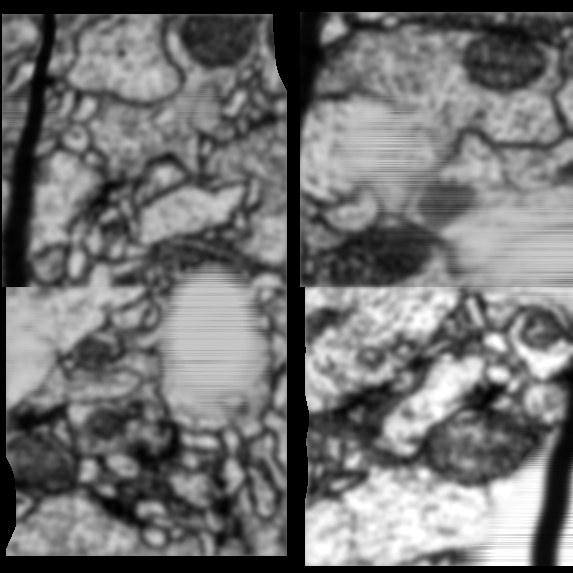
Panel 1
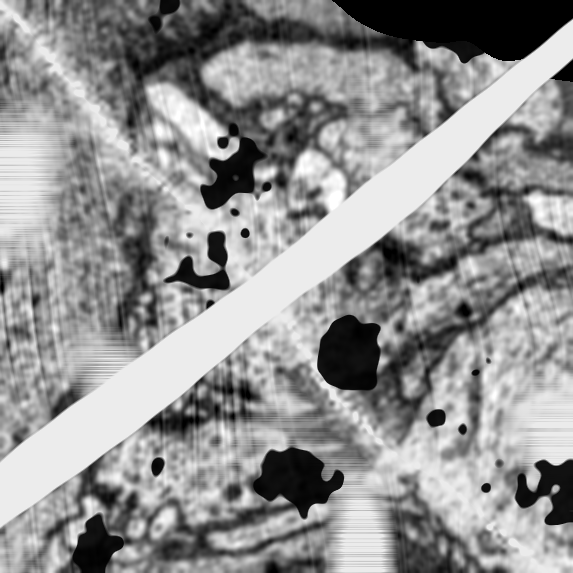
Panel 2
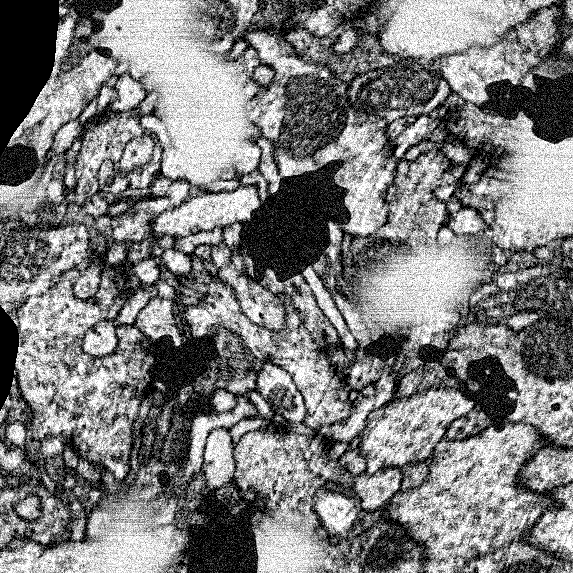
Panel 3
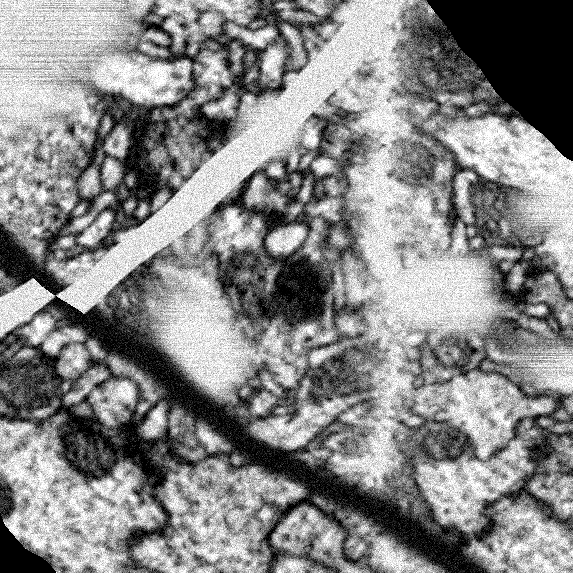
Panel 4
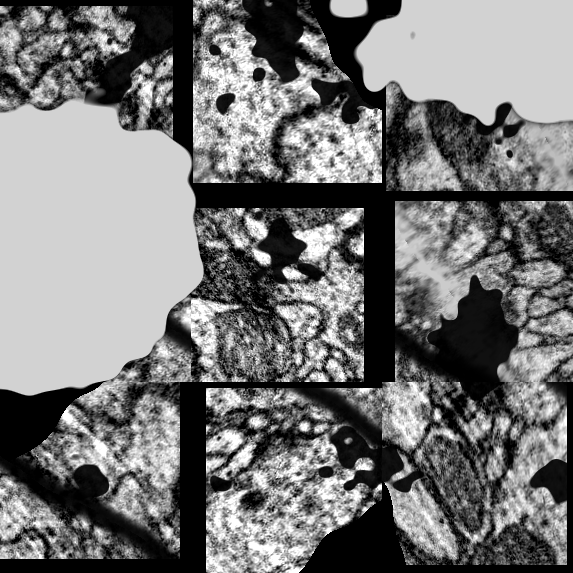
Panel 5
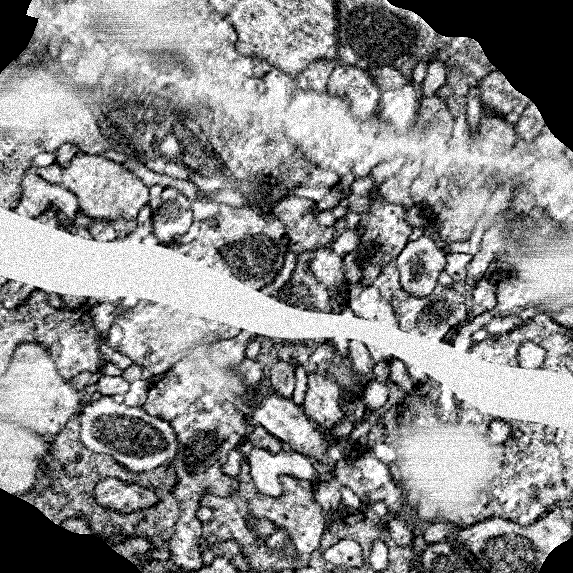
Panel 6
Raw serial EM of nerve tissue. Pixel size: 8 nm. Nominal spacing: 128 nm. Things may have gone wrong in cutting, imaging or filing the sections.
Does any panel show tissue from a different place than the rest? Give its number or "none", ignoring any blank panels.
2

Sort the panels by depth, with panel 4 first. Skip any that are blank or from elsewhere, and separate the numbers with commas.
4, 5, 3, 6, 1

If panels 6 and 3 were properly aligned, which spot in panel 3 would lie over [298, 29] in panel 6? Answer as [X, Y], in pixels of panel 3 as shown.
[464, 481]

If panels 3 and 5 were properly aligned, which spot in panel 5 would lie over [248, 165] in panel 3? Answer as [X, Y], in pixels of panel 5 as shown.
[2, 52]

